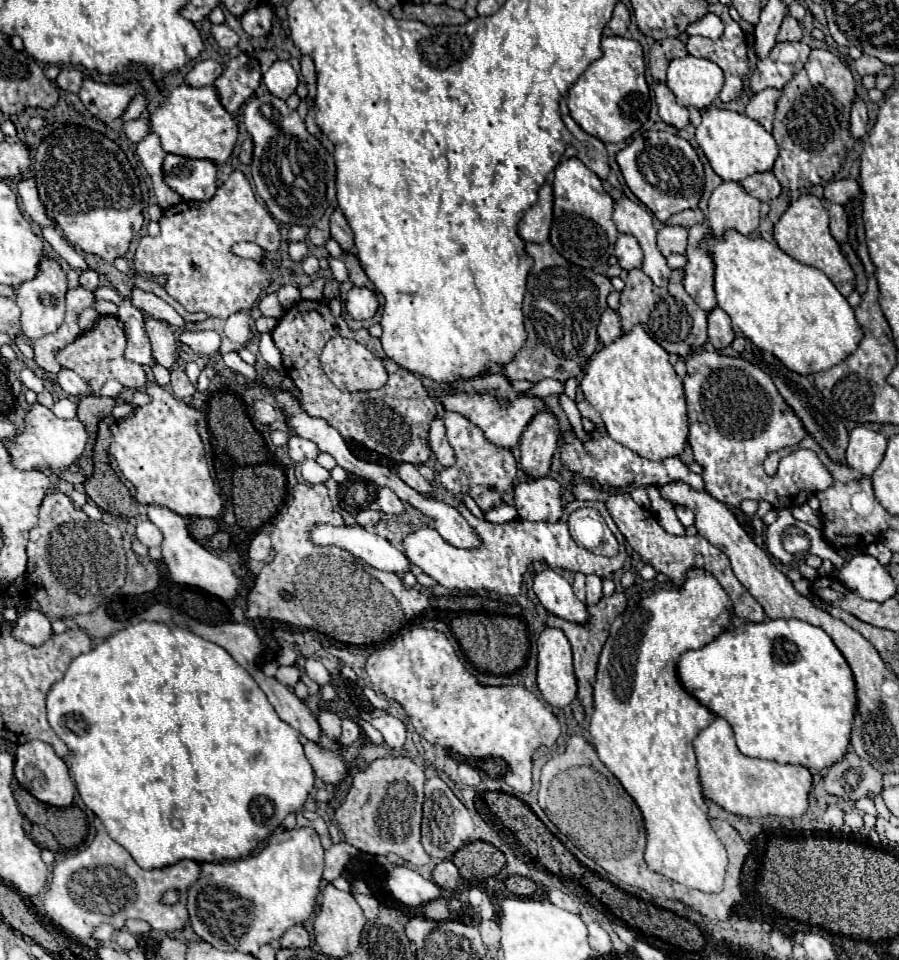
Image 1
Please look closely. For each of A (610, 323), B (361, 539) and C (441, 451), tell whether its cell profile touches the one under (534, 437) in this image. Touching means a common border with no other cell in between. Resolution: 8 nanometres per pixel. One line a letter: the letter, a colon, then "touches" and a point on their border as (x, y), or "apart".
A: apart
B: apart
C: apart

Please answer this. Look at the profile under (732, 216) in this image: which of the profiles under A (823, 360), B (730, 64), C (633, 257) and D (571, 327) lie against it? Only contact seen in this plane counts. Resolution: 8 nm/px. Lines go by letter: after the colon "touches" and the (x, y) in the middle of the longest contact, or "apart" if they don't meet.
A: touches (728, 231)
B: apart
C: apart
D: apart

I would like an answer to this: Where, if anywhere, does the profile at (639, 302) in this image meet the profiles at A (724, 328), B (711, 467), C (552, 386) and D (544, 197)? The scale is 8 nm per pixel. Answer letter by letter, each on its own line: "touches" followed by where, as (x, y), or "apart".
A: touches (706, 327)
B: touches (693, 352)
C: apart
D: apart

